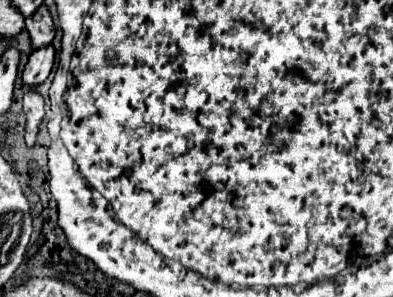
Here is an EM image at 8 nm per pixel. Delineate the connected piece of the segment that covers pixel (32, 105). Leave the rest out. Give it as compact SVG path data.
M28 90L24 94L24 112L26 112L26 144L34 146L38 126L44 118L44 98L36 90Z

